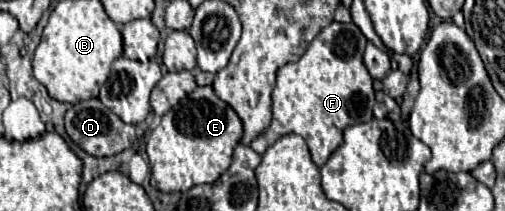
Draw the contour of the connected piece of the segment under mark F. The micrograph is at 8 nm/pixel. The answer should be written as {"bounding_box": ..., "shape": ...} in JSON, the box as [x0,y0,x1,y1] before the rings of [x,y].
{"bounding_box":[251,22,375,166],"shape":[[[331,22],[309,44],[299,62],[285,64],[277,70],[277,84],[273,90],[273,120],[265,134],[251,142],[251,148],[263,154],[277,138],[285,134],[299,134],[309,146],[313,162],[323,166],[329,156],[343,144],[343,132],[361,118],[373,120],[375,92],[373,78],[363,64],[363,50],[367,38],[351,24]]]}

